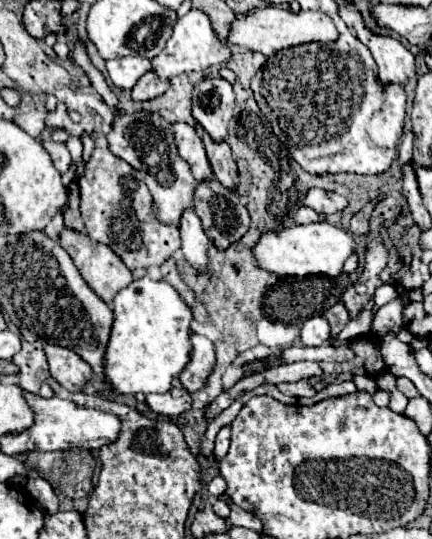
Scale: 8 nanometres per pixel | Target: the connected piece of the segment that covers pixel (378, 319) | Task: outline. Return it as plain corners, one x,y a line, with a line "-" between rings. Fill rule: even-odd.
398,297
388,305
380,307
372,321
372,333
376,337
384,337
388,331
398,333
402,327
402,311
404,311
404,303
400,303

